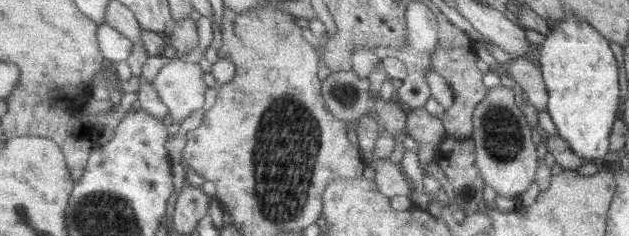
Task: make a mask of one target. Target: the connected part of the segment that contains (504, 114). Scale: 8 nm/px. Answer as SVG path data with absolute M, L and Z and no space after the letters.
M501 84L488 89L486 97L474 107L474 113L472 113L474 130L470 139L473 141L475 147L476 166L482 175L486 187L492 187L500 196L517 199L517 196L526 191L532 182L536 180L538 159L542 153L534 142L532 142L532 128L528 121L526 121L522 109L516 105L516 97L514 97L513 89Z

